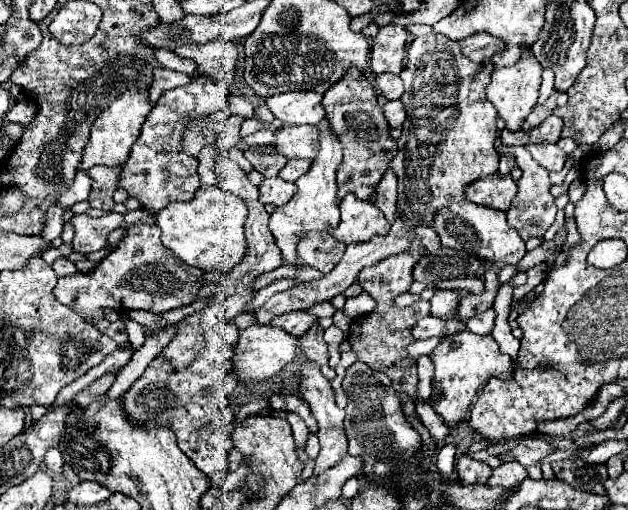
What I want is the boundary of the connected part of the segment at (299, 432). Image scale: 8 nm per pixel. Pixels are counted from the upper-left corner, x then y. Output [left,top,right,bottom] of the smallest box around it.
[275,412,309,448]

